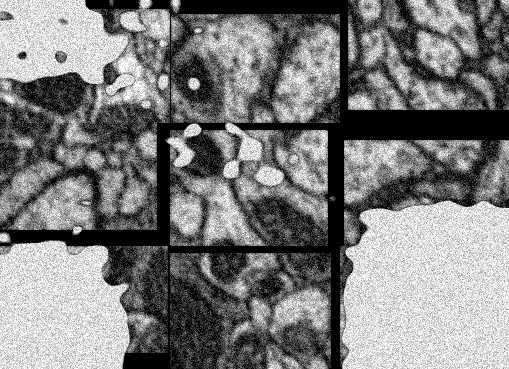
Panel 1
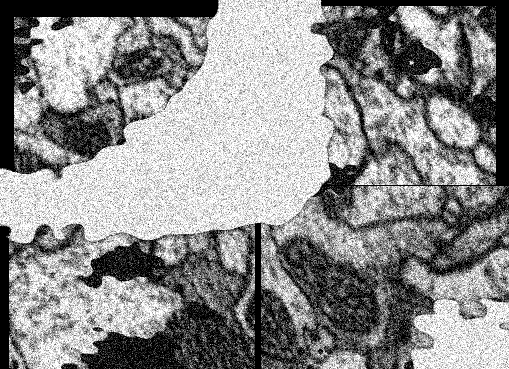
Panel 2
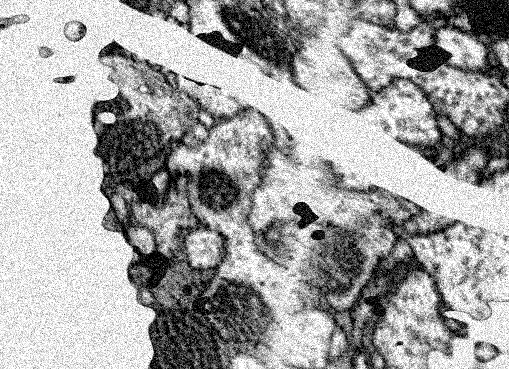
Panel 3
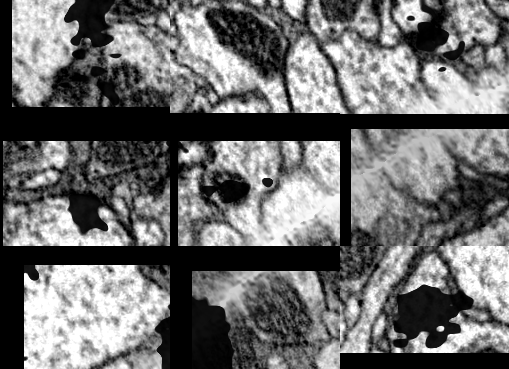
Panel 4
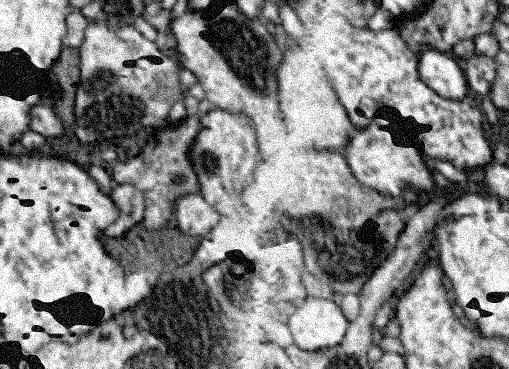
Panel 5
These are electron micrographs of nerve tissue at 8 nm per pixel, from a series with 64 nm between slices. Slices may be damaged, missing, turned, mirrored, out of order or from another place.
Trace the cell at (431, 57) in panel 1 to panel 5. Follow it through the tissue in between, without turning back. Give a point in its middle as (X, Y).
(443, 75)

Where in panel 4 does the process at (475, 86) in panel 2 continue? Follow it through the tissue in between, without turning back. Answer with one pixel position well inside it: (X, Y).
(468, 22)

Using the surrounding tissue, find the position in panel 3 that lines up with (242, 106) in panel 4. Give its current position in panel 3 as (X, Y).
(243, 137)

